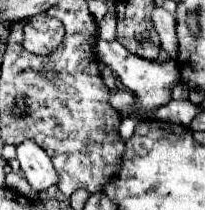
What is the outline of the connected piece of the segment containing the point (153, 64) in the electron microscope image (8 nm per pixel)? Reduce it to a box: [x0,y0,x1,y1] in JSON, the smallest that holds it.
[94,39,180,113]

